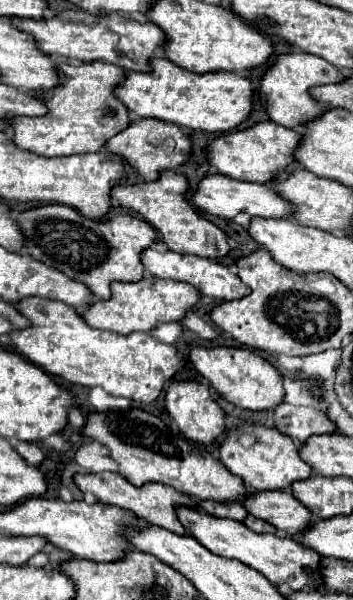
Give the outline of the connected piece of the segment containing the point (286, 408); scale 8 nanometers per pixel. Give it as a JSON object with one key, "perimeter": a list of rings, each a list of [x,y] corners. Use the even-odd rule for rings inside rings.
{"perimeter":[[[281,403],[275,409],[275,423],[277,429],[291,439],[307,441],[311,435],[319,433],[335,433],[337,427],[315,407],[295,407],[289,403]]]}

